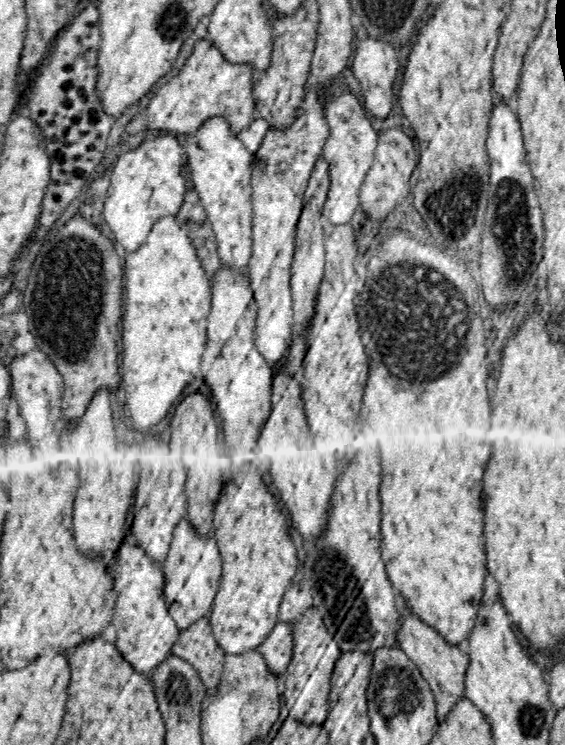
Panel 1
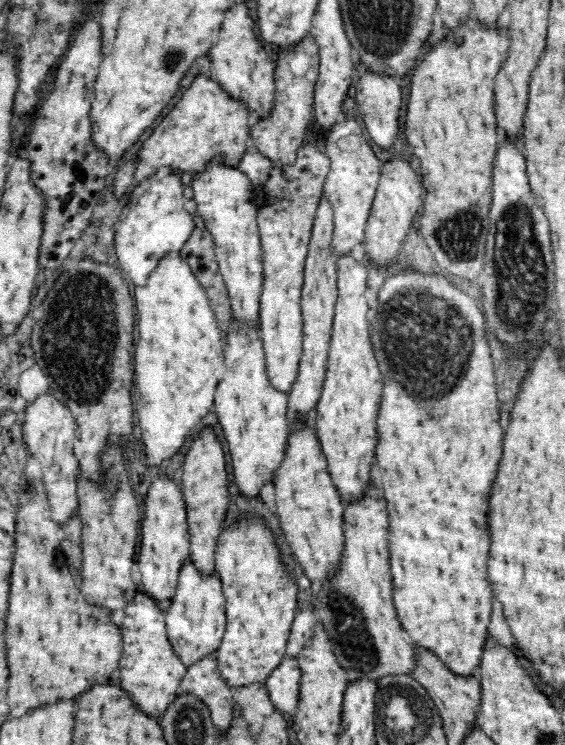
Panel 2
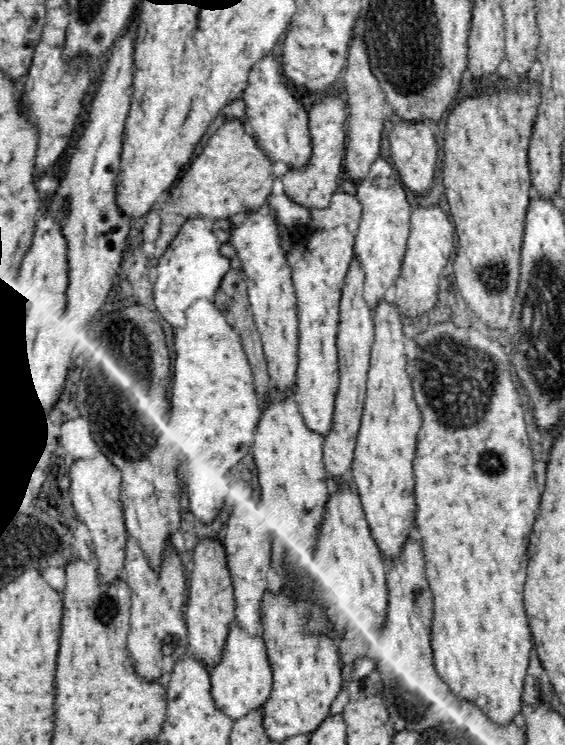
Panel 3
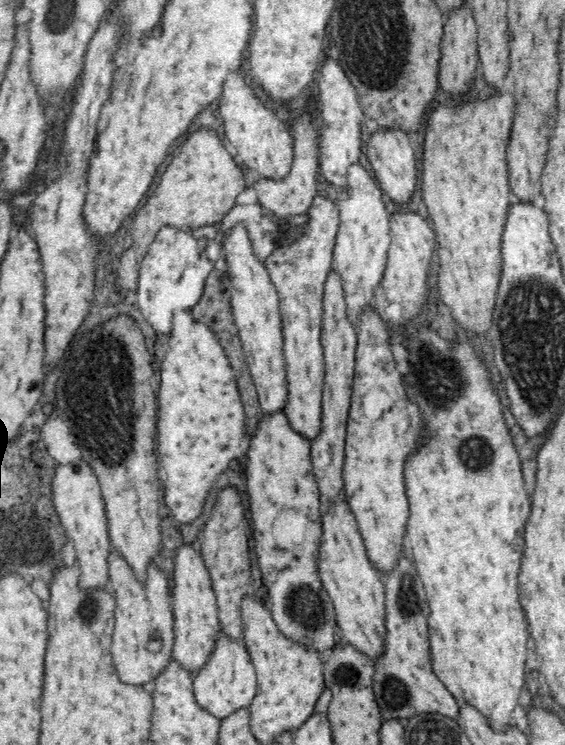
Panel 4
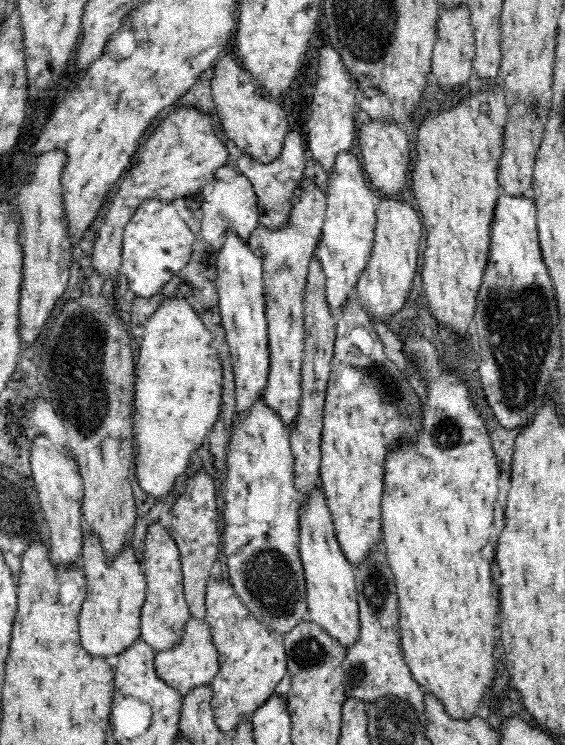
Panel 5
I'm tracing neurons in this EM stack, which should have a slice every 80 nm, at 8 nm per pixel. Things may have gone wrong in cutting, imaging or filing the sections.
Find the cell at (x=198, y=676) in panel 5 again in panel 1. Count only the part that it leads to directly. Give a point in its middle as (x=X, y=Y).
(x=192, y=571)

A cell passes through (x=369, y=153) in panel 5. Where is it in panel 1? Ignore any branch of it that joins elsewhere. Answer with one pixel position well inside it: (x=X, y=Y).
(x=376, y=65)

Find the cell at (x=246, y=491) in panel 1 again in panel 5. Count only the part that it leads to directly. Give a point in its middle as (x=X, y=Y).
(x=252, y=662)

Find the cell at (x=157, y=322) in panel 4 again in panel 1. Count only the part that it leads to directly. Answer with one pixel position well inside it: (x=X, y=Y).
(x=146, y=186)

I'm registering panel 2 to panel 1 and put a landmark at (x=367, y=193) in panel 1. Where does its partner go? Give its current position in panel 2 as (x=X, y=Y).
(x=374, y=212)

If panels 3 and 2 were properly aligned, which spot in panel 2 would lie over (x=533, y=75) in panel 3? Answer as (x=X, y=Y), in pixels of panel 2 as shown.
(x=501, y=42)

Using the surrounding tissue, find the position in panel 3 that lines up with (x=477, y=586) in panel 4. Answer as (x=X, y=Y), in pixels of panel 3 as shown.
(x=485, y=596)

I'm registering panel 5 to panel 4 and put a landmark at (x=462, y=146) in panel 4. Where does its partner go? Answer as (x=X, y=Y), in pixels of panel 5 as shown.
(x=452, y=123)

